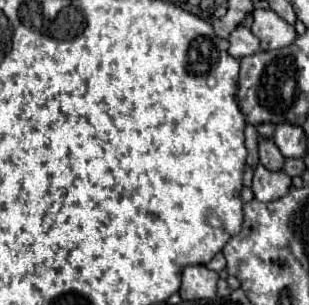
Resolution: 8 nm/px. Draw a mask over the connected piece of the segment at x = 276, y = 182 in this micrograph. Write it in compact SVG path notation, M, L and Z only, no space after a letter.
M261 164L255 168L253 176L253 196L259 202L271 202L283 198L291 188L291 178L285 172L269 172Z

